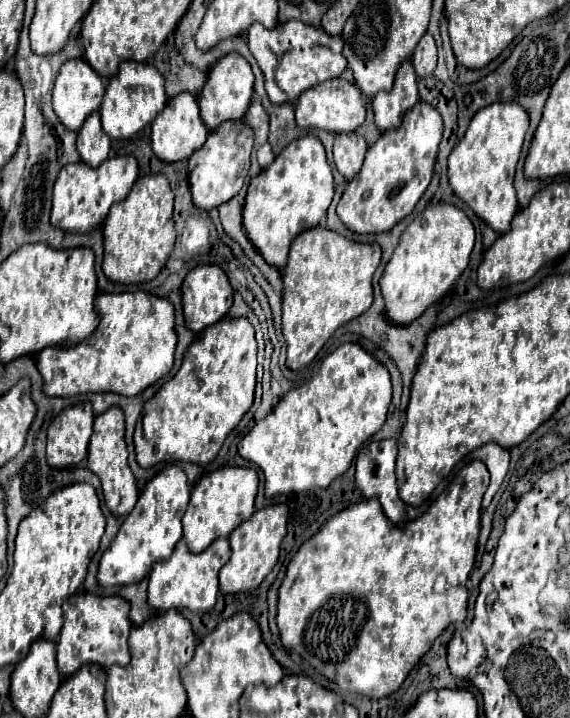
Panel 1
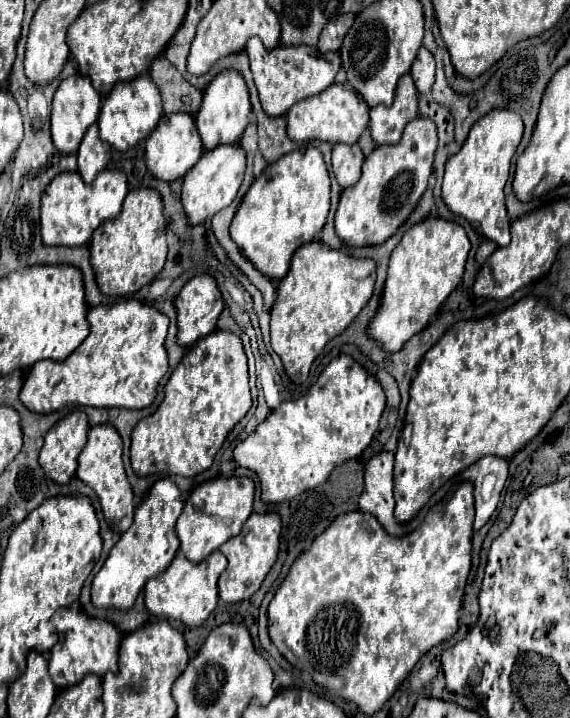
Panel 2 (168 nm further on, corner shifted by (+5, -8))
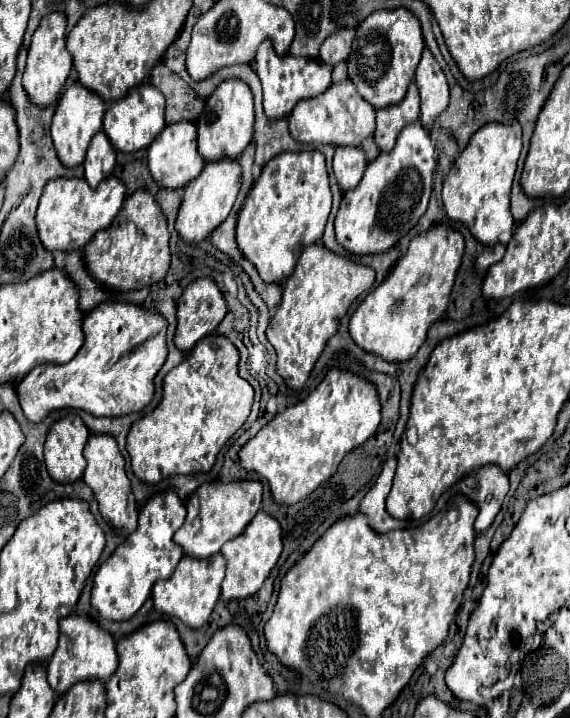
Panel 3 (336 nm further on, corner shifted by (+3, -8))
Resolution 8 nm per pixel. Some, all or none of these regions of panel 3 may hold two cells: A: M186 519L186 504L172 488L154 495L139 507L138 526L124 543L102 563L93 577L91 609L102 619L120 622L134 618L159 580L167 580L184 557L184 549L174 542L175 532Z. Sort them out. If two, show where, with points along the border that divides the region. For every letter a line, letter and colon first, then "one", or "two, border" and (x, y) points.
A: one

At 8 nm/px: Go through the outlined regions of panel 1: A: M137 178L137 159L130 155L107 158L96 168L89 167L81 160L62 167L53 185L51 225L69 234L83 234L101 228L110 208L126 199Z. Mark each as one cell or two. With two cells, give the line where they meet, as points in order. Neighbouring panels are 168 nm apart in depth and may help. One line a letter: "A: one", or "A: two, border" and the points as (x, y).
A: one

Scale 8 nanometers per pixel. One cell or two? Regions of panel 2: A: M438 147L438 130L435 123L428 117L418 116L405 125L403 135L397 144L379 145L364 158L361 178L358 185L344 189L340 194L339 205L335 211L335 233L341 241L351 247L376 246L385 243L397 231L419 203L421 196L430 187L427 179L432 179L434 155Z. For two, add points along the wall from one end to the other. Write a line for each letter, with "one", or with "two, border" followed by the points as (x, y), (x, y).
A: one

